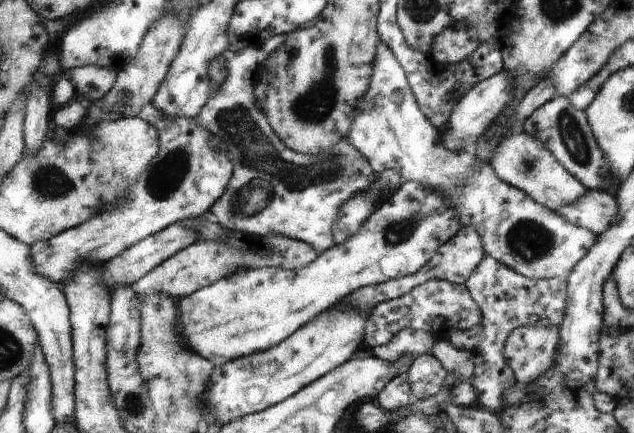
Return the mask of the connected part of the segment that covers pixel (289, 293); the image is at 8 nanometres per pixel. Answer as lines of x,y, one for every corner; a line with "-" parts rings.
405,181
380,207
377,207
355,236
344,243
334,243
329,250
321,253
305,268
285,270
268,266
241,270
179,299
178,336
181,337
181,341
185,341
185,345
189,345
189,348
211,362
214,367
230,360
251,356
256,352
265,352
281,344
281,341
292,336
317,315
341,303
359,289
419,272
441,245
445,245
460,232
459,218
451,207
440,194
434,193
428,187
421,186
419,182

